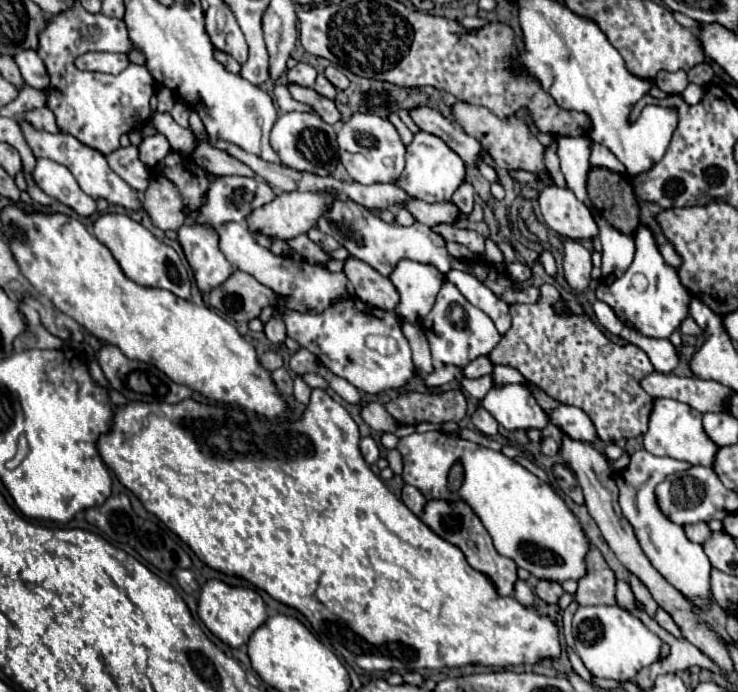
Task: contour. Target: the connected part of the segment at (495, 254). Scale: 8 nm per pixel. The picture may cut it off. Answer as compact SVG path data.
M486 238L485 240L484 256L489 263L501 263L503 261L503 255L501 255L499 247L490 238Z

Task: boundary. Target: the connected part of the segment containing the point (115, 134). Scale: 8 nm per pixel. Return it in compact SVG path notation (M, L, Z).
M79 1L65 13L53 15L47 27L39 35L39 57L45 61L51 85L47 89L47 107L55 113L57 123L63 133L77 137L81 143L109 153L119 147L119 137L129 133L141 113L141 119L151 117L149 99L155 95L155 81L147 67L129 63L119 75L99 73L99 71L79 71L75 59L89 51L109 51L109 53L129 53L131 41L125 23L103 13L85 11Z

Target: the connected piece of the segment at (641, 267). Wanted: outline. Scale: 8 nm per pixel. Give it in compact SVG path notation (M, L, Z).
M639 225L633 233L635 239L635 259L627 273L611 285L599 285L597 297L605 301L621 321L633 325L647 337L667 339L687 317L689 317L689 303L691 293L681 285L677 269L667 265L659 247L655 243L653 231L647 225Z

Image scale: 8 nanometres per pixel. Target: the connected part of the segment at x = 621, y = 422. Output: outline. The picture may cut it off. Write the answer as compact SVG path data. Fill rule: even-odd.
M545 283L539 287L537 303L509 305L511 329L501 337L501 341L489 353L491 361L495 365L511 365L519 369L529 381L541 387L549 397L557 399L563 405L575 405L583 409L595 423L599 439L605 443L617 441L623 437L629 439L629 437L643 435L647 431L647 421L653 407L653 399L639 385L639 381L645 375L653 373L653 365L645 355L645 351L641 351L637 345L631 345L631 343L627 345L613 343L585 313L573 315L573 313L553 311L553 301L561 301L561 295L553 285Z

